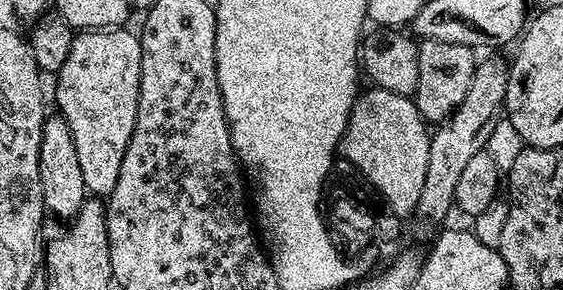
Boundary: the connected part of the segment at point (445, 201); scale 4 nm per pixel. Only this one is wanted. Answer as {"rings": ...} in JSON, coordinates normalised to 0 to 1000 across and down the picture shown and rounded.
{"rings":[[[860,210],[849,221],[837,272],[837,300],[829,300],[829,341],[815,355],[815,369],[798,414],[778,428],[762,476],[762,531],[758,534],[758,617],[751,617],[751,659],[744,672],[739,759],[757,762],[762,776],[782,779],[798,721],[806,717],[808,645],[822,607],[831,555],[842,534],[863,524],[863,500],[872,472],[877,421],[885,414],[897,355],[901,272],[906,214]]]}

